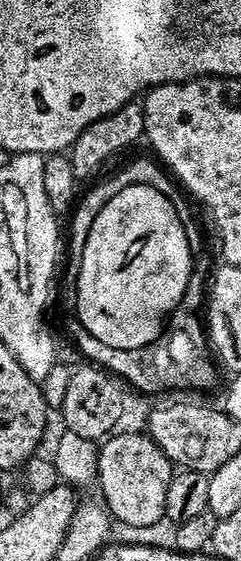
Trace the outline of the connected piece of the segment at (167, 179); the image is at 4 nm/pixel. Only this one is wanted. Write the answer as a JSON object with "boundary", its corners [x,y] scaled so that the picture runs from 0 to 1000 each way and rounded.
{"boundary":[[[556,283],[531,289],[515,298],[498,299],[473,312],[448,319],[415,324],[390,332],[353,349],[349,346],[320,357],[315,367],[290,383],[290,426],[274,430],[274,444],[290,447],[290,462],[282,465],[282,476],[257,494],[257,504],[241,508],[241,522],[249,529],[249,544],[274,567],[282,567],[266,583],[299,604],[303,611],[324,619],[328,626],[365,640],[378,649],[415,652],[436,658],[448,651],[448,626],[465,624],[465,617],[427,613],[386,595],[373,595],[365,588],[340,579],[332,569],[311,563],[315,544],[320,544],[320,497],[324,487],[336,476],[340,446],[357,437],[357,422],[369,421],[373,403],[390,398],[390,389],[407,387],[407,380],[423,376],[423,369],[440,365],[456,353],[473,351],[477,346],[498,344],[506,337],[535,335],[539,330],[622,330],[631,335],[651,337],[656,342],[672,344],[676,349],[693,351],[714,364],[726,365],[726,376],[743,383],[743,392],[755,394],[763,414],[776,419],[776,433],[793,430],[842,431],[842,421],[830,410],[817,408],[809,398],[797,394],[797,380],[780,373],[772,360],[755,358],[763,353],[759,342],[739,340],[743,332],[718,323],[718,317],[643,287],[614,283]]]}

